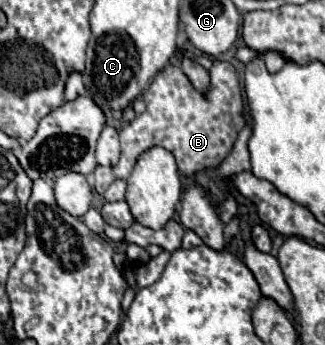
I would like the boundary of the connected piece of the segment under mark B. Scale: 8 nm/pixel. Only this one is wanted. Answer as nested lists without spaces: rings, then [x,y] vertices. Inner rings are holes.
[[[213,62],[213,68],[209,70],[211,74],[211,88],[209,88],[209,96],[201,98],[201,94],[191,86],[189,78],[183,74],[181,68],[177,66],[165,66],[163,70],[159,70],[159,74],[153,78],[153,82],[149,84],[149,90],[145,90],[143,94],[143,102],[145,102],[145,112],[139,114],[133,122],[125,124],[123,130],[119,132],[119,140],[121,140],[121,158],[117,162],[117,166],[111,166],[111,182],[117,178],[129,178],[135,160],[139,158],[141,152],[145,152],[149,146],[163,146],[167,148],[179,166],[179,172],[185,176],[191,176],[207,166],[219,166],[227,154],[233,148],[233,142],[239,134],[239,130],[245,126],[243,120],[243,98],[241,98],[241,88],[239,88],[239,78],[235,74],[235,68],[229,62]]]

